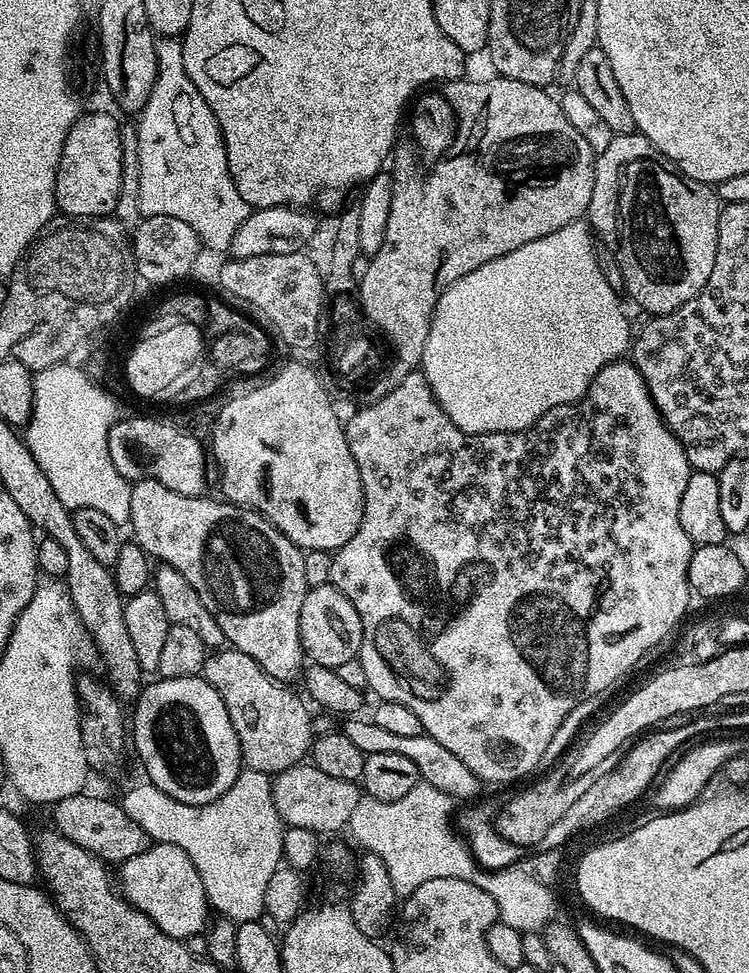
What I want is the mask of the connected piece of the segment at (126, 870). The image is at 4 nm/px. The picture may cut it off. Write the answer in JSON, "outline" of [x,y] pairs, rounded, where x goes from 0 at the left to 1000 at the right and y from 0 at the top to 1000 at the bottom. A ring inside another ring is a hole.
{"outline":[[[228,865],[218,866],[204,866],[190,878],[179,878],[179,882],[174,882],[167,888],[159,889],[158,913],[166,924],[174,926],[184,935],[190,935],[190,939],[200,942],[222,960],[227,960],[227,964],[248,968],[256,962],[268,961],[279,953],[278,920],[270,911],[270,902],[259,890],[259,886],[254,886],[254,878],[248,878],[248,874],[243,874],[243,869]]]}

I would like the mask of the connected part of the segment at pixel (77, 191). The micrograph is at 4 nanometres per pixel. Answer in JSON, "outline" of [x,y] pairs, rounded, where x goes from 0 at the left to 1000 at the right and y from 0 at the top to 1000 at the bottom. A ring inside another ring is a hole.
{"outline":[[[123,115],[108,118],[105,123],[93,129],[93,138],[88,138],[88,146],[83,150],[83,162],[77,166],[77,179],[75,180],[75,213],[91,224],[121,224],[124,222],[147,222],[156,216],[155,209],[160,206],[160,192],[166,189],[166,148],[160,145],[160,127],[144,115]]]}

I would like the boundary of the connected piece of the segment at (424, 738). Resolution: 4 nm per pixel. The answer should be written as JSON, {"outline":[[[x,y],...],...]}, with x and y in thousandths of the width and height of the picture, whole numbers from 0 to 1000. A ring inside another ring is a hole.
{"outline":[[[465,738],[458,741],[457,750],[478,771],[483,771],[487,777],[494,775],[537,775],[541,779],[547,779],[553,787],[558,787],[563,802],[574,808],[582,808],[594,816],[603,818],[614,824],[630,824],[644,810],[644,803],[617,783],[617,779],[610,779],[607,775],[601,775],[590,763],[585,763],[570,754],[533,755],[519,752],[513,747],[498,744],[495,739]]]}

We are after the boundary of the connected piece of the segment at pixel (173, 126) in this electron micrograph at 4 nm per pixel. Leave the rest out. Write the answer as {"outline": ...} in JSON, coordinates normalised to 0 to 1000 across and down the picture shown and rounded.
{"outline":[[[220,37],[208,42],[208,79],[195,109],[184,117],[187,128],[182,132],[182,164],[187,168],[187,182],[182,185],[182,201],[187,205],[192,222],[239,224],[264,240],[274,256],[303,260],[310,254],[315,237],[328,228],[334,217],[331,210],[318,199],[312,183],[307,183],[299,140],[291,125],[264,88],[254,84],[248,76],[248,64],[243,64],[244,44],[234,37]]]}

